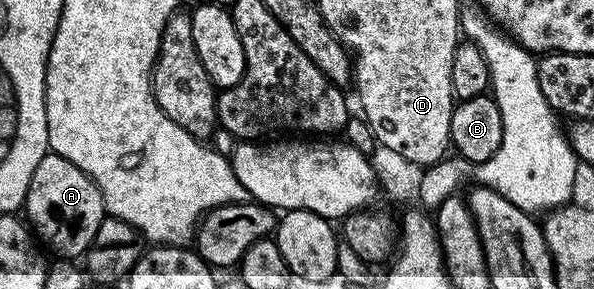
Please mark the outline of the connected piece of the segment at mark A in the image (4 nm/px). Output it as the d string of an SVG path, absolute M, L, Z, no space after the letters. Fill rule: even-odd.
M54 152L43 157L33 172L33 180L29 180L26 210L26 221L33 227L34 233L40 239L43 237L59 253L56 255L67 260L78 259L78 254L79 257L86 255L105 217L103 197L95 181L81 172L77 164Z

